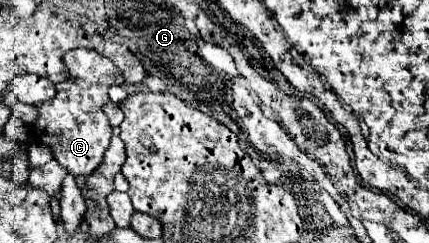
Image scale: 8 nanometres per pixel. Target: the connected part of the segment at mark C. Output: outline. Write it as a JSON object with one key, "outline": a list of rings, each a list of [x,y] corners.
{"outline":[[[75,48],[65,54],[65,66],[73,80],[65,80],[57,84],[57,96],[45,104],[39,104],[39,120],[33,124],[33,136],[37,142],[49,146],[53,150],[53,158],[73,176],[89,176],[101,162],[103,154],[109,148],[111,128],[105,112],[101,110],[107,102],[109,86],[123,84],[121,72],[117,66],[87,48]]]}

